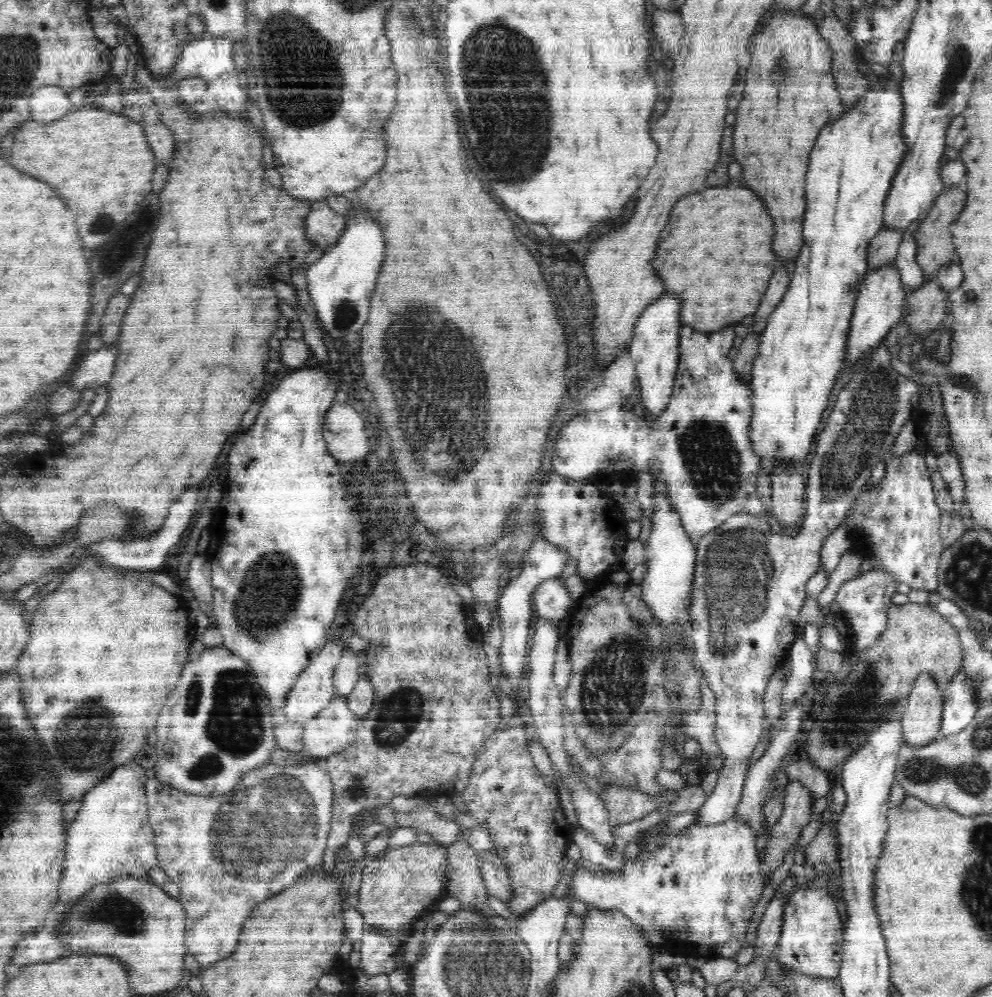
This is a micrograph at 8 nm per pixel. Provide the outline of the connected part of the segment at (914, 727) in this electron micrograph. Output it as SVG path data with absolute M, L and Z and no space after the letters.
M920 674L904 701L904 716L900 722L904 744L922 747L939 738L944 695L931 674Z

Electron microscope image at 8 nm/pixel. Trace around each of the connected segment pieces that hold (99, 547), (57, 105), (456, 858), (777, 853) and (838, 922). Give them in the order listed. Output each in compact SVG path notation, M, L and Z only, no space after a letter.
M192 486L182 496L176 497L176 502L168 509L168 516L164 519L162 526L146 539L124 540L124 542L104 540L104 542L98 542L98 544L90 546L90 552L98 554L102 560L106 560L106 562L110 562L114 566L122 566L122 568L132 568L132 570L163 568L164 562L174 552L175 546L180 542L180 537L186 532L186 528L192 524L192 518L194 518L194 514L196 515L198 510L198 488Z
M50 85L42 86L29 96L30 114L36 122L52 122L62 118L70 110L70 99L64 89Z
M458 837L458 840L448 846L447 867L445 870L445 888L447 896L458 900L460 905L466 906L477 911L489 912L487 898L490 897L485 888L485 884L480 872L478 856L470 847L466 837Z
M798 781L788 783L783 799L783 813L771 829L765 858L760 861L760 873L765 886L769 884L772 874L782 864L788 851L800 840L811 814L810 789Z
M827 889L796 890L786 906L774 958L784 971L794 971L812 977L838 979L842 960L842 918Z

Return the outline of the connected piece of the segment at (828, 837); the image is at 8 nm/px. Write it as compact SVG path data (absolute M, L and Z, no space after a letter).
M829 823L820 828L814 839L806 847L804 856L802 863L806 865L814 865L817 862L831 865L839 862L837 839L833 824Z

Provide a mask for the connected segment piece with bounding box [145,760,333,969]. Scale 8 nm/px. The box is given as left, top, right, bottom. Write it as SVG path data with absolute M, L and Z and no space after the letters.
M308 760L288 766L277 765L269 761L244 774L241 782L225 795L204 797L204 795L188 794L172 788L172 786L164 784L156 778L146 781L145 791L147 794L148 820L155 836L158 866L164 870L169 880L175 882L180 888L178 900L186 913L185 945L187 953L194 956L201 969L208 968L210 964L230 956L236 950L242 925L256 906L282 892L282 890L286 890L288 886L292 886L300 876L307 874L308 870L324 863L323 856L329 840L330 822L332 822L333 785L328 771L316 760Z

